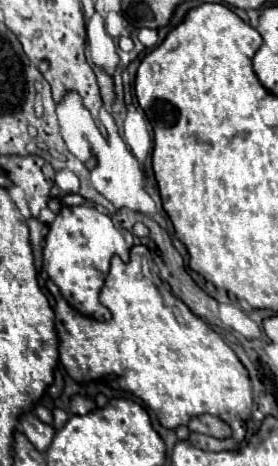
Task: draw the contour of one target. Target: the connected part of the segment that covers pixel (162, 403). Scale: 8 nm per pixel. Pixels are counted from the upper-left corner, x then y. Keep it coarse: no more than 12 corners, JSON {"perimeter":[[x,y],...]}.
{"perimeter":[[144,245],[112,258],[100,304],[54,286],[60,362],[178,428],[214,414],[242,442],[250,376],[162,286]]}

